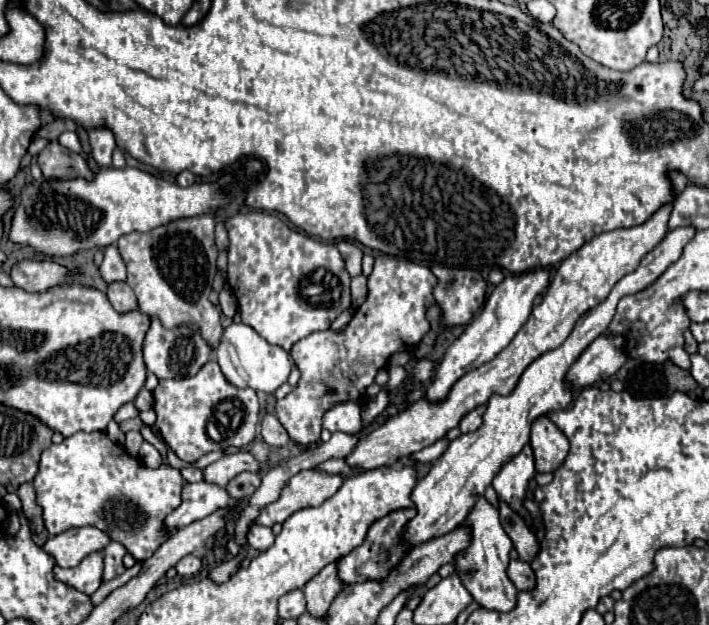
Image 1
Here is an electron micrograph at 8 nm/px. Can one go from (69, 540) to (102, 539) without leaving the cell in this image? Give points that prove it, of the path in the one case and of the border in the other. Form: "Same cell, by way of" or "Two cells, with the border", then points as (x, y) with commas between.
Same cell, by way of (91, 542)

